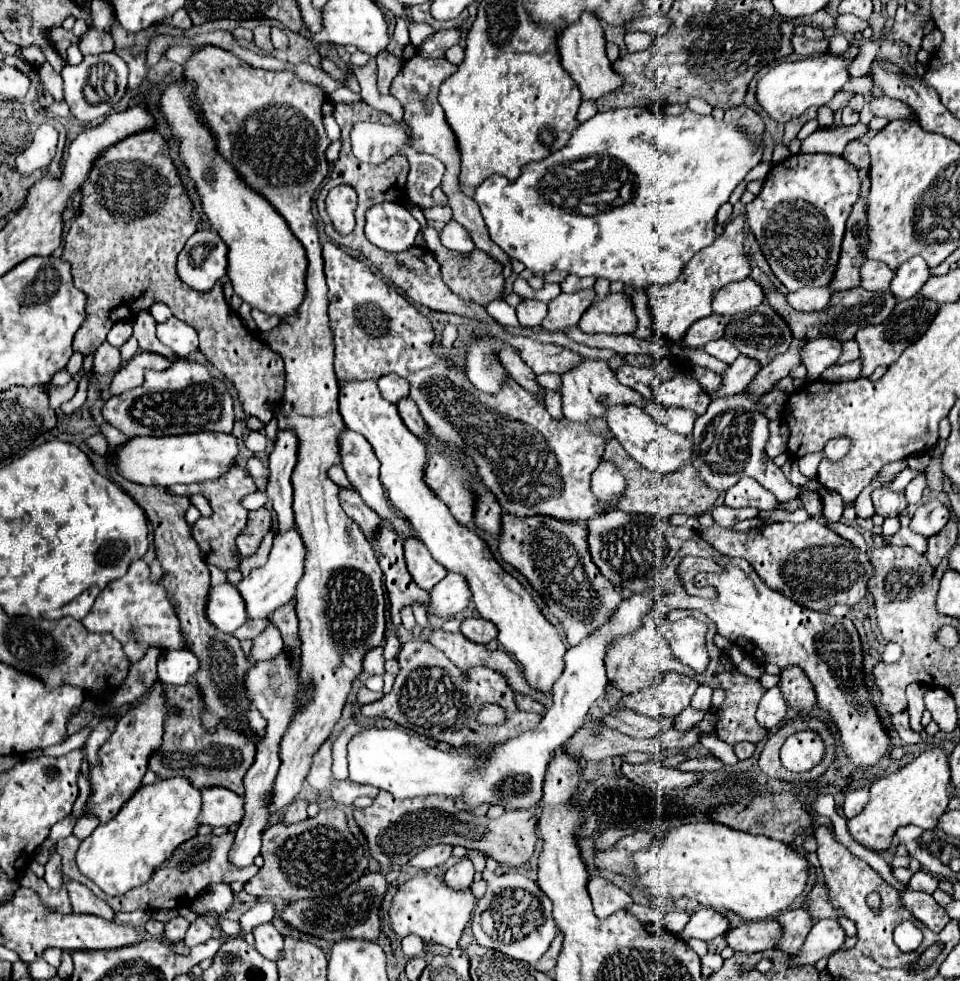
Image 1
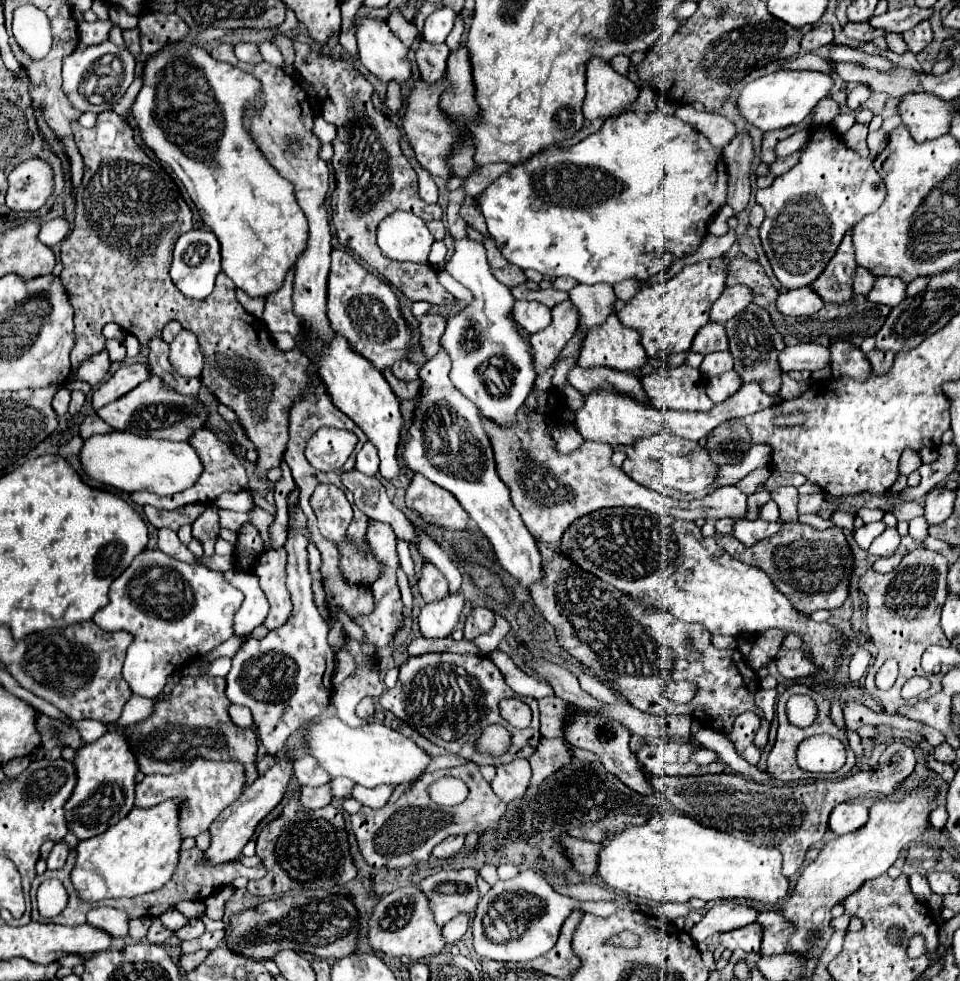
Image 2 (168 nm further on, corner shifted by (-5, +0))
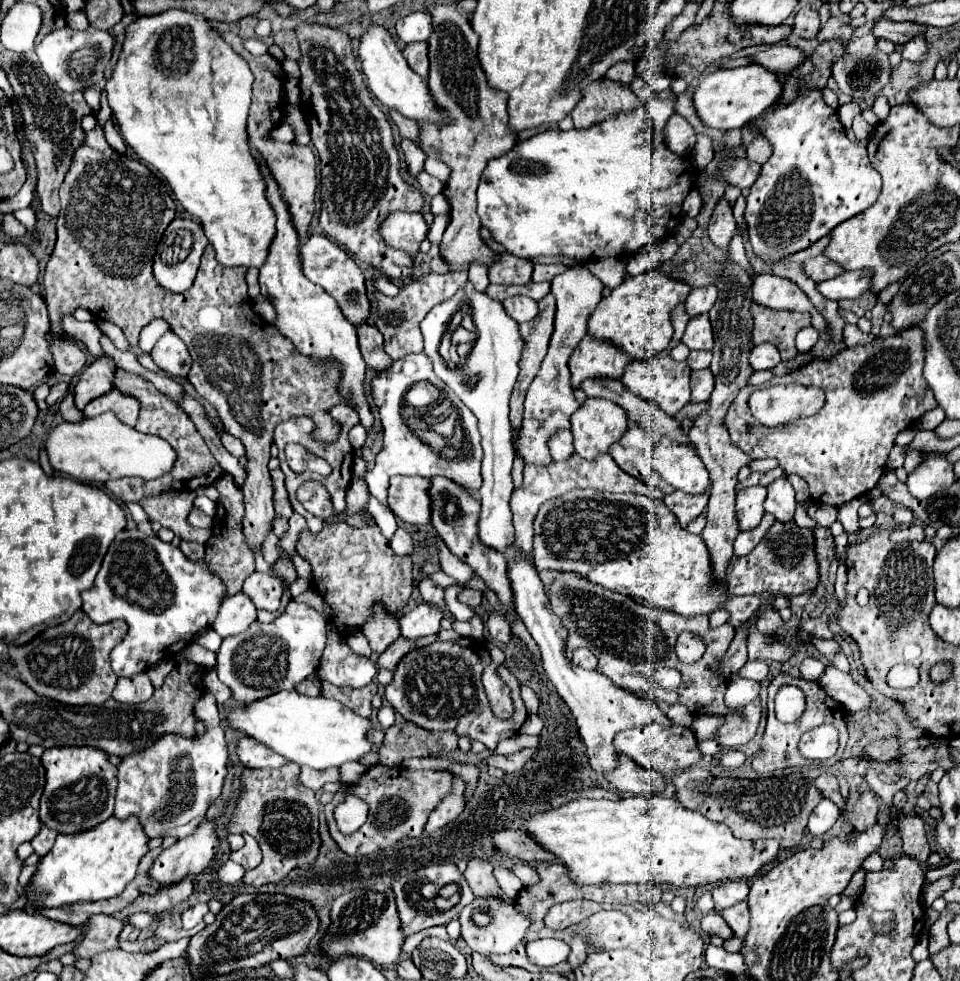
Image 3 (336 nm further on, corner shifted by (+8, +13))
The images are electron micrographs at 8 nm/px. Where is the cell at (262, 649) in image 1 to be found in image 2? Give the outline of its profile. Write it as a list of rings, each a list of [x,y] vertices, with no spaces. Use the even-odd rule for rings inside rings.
[[[285,547],[267,551],[259,555],[255,565],[255,575],[259,577],[259,585],[269,601],[269,615],[265,619],[265,627],[277,629],[291,615],[291,599],[289,589],[285,587]]]

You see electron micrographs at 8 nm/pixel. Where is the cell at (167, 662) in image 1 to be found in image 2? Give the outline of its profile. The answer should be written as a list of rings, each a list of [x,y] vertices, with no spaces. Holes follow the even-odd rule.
[[[217,659],[207,669],[207,675],[221,675],[221,677],[225,677],[229,673],[229,667],[231,667],[231,659]]]

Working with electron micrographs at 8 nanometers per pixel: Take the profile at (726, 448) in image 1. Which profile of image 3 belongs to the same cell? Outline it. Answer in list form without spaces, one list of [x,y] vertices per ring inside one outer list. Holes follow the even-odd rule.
[[[786,476],[778,478],[776,482],[766,486],[768,496],[764,502],[764,510],[772,512],[776,516],[776,520],[780,522],[788,522],[794,518],[794,510],[796,510],[796,498],[794,498],[794,488],[788,482]]]

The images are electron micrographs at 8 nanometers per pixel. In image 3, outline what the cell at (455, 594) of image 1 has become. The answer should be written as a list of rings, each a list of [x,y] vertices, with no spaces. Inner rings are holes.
[[[422,602],[414,606],[406,616],[400,616],[400,630],[404,638],[416,640],[420,636],[436,634],[440,630],[440,620],[442,620],[440,608]]]

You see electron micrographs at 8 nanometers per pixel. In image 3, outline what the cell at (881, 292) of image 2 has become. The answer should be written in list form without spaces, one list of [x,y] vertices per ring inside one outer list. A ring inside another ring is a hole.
[[[872,270],[844,272],[832,280],[820,282],[818,288],[820,288],[820,294],[824,294],[830,300],[860,298],[862,294],[872,290]]]

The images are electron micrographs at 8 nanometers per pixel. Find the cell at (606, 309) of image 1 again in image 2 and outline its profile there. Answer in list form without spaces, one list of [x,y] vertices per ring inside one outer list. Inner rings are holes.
[[[615,313],[605,321],[605,325],[589,331],[579,353],[579,365],[583,369],[609,367],[617,371],[637,371],[645,367],[645,363],[647,355],[641,347],[639,333],[623,327]]]

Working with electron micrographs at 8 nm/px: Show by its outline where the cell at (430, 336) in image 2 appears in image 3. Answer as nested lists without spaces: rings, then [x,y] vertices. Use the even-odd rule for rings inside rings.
[[[450,270],[446,274],[430,274],[430,276],[412,280],[410,284],[402,286],[402,290],[396,298],[386,298],[378,292],[376,294],[378,316],[374,316],[374,322],[384,336],[384,352],[392,360],[398,360],[412,352],[422,352],[424,340],[420,334],[420,322],[424,320],[424,316],[428,314],[428,310],[432,306],[436,306],[438,302],[442,302],[446,298],[452,298],[452,294],[456,294],[456,290],[466,282],[466,278],[468,278],[466,270]]]

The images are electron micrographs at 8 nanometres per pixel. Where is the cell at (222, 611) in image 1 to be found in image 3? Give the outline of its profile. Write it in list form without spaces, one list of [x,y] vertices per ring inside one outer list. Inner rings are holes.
[[[122,530],[96,576],[96,586],[92,590],[84,590],[82,594],[82,610],[92,622],[104,624],[112,622],[114,618],[122,618],[128,624],[126,638],[112,650],[112,670],[118,678],[134,678],[142,672],[146,672],[156,662],[162,662],[164,658],[174,658],[176,652],[180,652],[192,638],[204,630],[210,628],[218,608],[222,604],[222,598],[226,594],[226,586],[222,578],[210,568],[204,560],[190,560],[178,546],[166,544],[156,536],[146,536],[140,530]]]

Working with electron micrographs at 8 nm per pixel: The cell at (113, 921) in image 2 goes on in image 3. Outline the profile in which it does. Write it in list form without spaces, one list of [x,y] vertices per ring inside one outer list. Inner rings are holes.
[[[92,914],[88,918],[88,928],[80,944],[72,950],[76,958],[92,958],[92,954],[98,954],[100,950],[118,948],[118,934],[122,932],[124,924],[122,920],[110,916],[110,914]]]

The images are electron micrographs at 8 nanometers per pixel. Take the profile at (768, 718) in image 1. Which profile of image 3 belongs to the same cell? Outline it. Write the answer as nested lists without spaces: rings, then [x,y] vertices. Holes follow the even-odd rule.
[[[734,674],[734,676],[728,680],[726,704],[728,704],[730,708],[746,706],[746,704],[750,704],[752,700],[756,700],[758,696],[760,696],[760,682],[740,678],[738,674]]]

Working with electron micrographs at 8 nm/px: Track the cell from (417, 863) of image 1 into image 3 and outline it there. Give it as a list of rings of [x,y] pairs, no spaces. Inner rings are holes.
[[[454,776],[454,778],[456,778],[456,786],[452,786],[450,798],[446,798],[446,800],[430,814],[430,818],[428,818],[428,822],[426,822],[426,832],[438,830],[438,828],[454,822],[454,820],[462,814],[464,804],[466,804],[466,802],[464,802],[464,796],[462,796],[464,784],[462,784],[462,780],[460,780],[458,776]]]

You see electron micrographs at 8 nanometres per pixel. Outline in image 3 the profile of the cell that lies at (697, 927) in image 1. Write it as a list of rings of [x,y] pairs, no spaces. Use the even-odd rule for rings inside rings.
[[[722,882],[718,886],[712,888],[712,896],[714,896],[714,910],[722,912],[730,906],[734,906],[736,902],[744,900],[750,892],[748,882]]]

